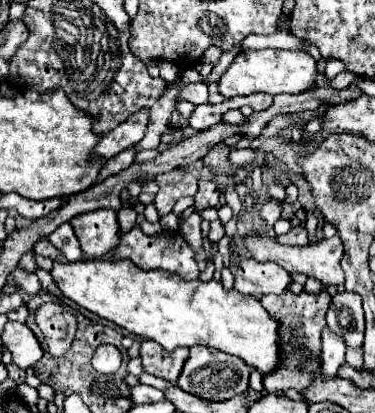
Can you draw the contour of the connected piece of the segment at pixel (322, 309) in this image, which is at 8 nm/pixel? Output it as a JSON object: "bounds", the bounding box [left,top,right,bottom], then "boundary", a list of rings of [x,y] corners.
{"bounds":[260,287,330,393],"boundary":[[[322,287],[318,293],[306,293],[294,295],[290,289],[286,289],[282,295],[264,295],[260,299],[262,307],[270,313],[270,317],[280,319],[280,343],[282,343],[282,363],[278,371],[264,377],[264,389],[268,393],[280,393],[284,389],[296,389],[304,391],[312,383],[314,367],[320,365],[320,335],[326,327],[326,311],[330,305],[330,295],[326,287]]]}

